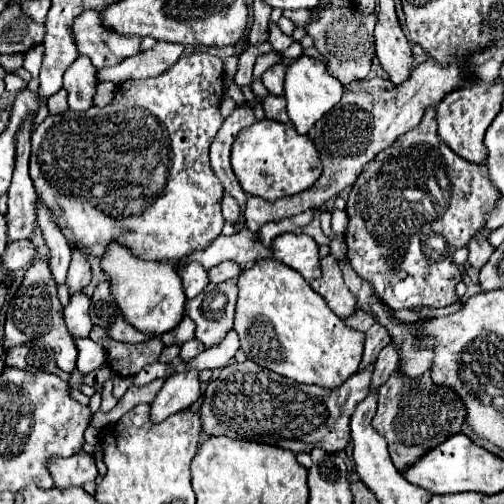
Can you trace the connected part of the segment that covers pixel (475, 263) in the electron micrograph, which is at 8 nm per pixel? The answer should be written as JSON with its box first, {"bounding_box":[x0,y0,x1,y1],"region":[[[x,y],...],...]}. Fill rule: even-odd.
{"bounding_box":[468,238,494,270],"region":[[[472,238],[472,242],[468,244],[468,248],[470,248],[470,256],[468,256],[468,264],[472,266],[472,268],[476,268],[476,270],[480,270],[486,262],[488,262],[488,258],[492,256],[492,252],[494,252],[494,248],[490,246],[490,242],[476,242],[474,238]]]}

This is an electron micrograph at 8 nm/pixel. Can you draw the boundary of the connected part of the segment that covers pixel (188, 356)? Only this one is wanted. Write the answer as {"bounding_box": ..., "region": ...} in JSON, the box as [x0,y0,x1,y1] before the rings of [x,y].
{"bounding_box":[180,338,204,362],"region":[[[194,338],[194,340],[188,340],[188,342],[182,344],[180,358],[182,358],[182,362],[190,362],[190,360],[196,358],[202,350],[204,350],[204,344],[202,344],[202,342],[198,342],[196,338]]]}

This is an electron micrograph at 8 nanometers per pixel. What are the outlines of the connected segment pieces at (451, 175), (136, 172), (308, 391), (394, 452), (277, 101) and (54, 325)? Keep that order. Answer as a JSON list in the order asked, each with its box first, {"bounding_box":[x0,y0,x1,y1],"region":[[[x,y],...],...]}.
[{"bounding_box":[346,108,500,310],"region":[[[426,108],[420,124],[398,136],[396,142],[382,150],[382,154],[378,154],[378,158],[374,158],[374,162],[370,162],[370,166],[366,166],[366,170],[356,178],[346,204],[350,218],[350,226],[346,230],[348,262],[392,310],[414,306],[446,308],[458,304],[460,298],[456,296],[454,286],[462,280],[462,274],[452,256],[470,242],[476,230],[484,226],[498,198],[500,194],[490,186],[486,166],[476,166],[442,144],[436,134],[434,108]]]},{"bounding_box":[30,52,224,262],"region":[[[192,52],[188,56],[178,58],[178,62],[174,66],[170,66],[166,72],[162,72],[160,76],[146,78],[146,80],[126,80],[126,82],[122,82],[116,90],[114,102],[104,106],[104,108],[92,106],[86,112],[68,110],[64,114],[48,116],[34,130],[34,134],[32,134],[32,156],[30,156],[30,178],[34,182],[34,188],[38,190],[42,204],[48,210],[50,210],[50,202],[58,202],[58,206],[64,210],[66,228],[72,232],[74,246],[78,250],[82,250],[88,256],[102,258],[112,242],[120,242],[134,256],[138,256],[142,260],[176,262],[178,258],[182,258],[182,254],[190,254],[190,250],[202,250],[202,246],[210,246],[210,242],[222,232],[222,226],[224,226],[224,218],[222,218],[222,212],[220,212],[220,206],[218,206],[218,202],[224,196],[224,190],[222,190],[222,184],[218,182],[218,178],[216,178],[216,174],[210,166],[210,160],[208,160],[210,144],[212,144],[216,132],[220,130],[220,126],[224,122],[224,118],[220,114],[222,98],[224,98],[224,66],[222,66],[222,60],[214,54],[210,54],[210,52]]]},{"bounding_box":[200,360,372,452],"region":[[[250,360],[228,364],[220,370],[222,376],[208,382],[204,392],[204,402],[200,406],[202,432],[208,436],[278,444],[290,452],[310,452],[312,448],[328,452],[344,450],[350,442],[348,422],[354,406],[366,398],[366,390],[370,388],[370,370],[372,366],[350,376],[342,386],[324,390],[312,384],[274,380],[270,370]]]},{"bounding_box":[374,372,466,470],"region":[[[394,372],[378,390],[374,430],[378,430],[378,434],[386,438],[392,462],[398,466],[398,470],[404,470],[422,454],[426,454],[426,450],[432,450],[452,434],[458,434],[464,418],[466,408],[462,406],[462,402],[458,402],[456,394],[450,394],[450,390],[434,386],[430,372],[426,372],[418,382],[406,382],[406,378]]]},{"bounding_box":[262,96,290,124],"region":[[[268,96],[262,102],[262,108],[264,108],[266,118],[270,118],[270,120],[276,120],[276,122],[282,122],[282,124],[290,122],[290,118],[286,114],[286,102],[284,102],[282,96]]]},{"bounding_box":[4,256,76,372],"region":[[[40,256],[34,260],[34,264],[26,270],[26,276],[20,284],[20,288],[14,292],[14,298],[10,300],[8,312],[6,312],[6,326],[4,326],[4,350],[10,346],[24,344],[24,332],[42,332],[42,338],[56,354],[56,364],[64,372],[72,372],[76,368],[76,342],[70,338],[70,332],[66,330],[66,324],[62,322],[62,308],[56,296],[54,278],[50,278],[48,260],[46,256]]]}]

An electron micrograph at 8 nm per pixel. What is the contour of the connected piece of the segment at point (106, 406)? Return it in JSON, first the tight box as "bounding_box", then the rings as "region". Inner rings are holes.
{"bounding_box":[100,380,118,412],"region":[[[108,380],[104,384],[104,390],[102,390],[102,406],[100,406],[100,410],[110,412],[116,404],[118,404],[118,400],[112,396],[112,380]]]}

